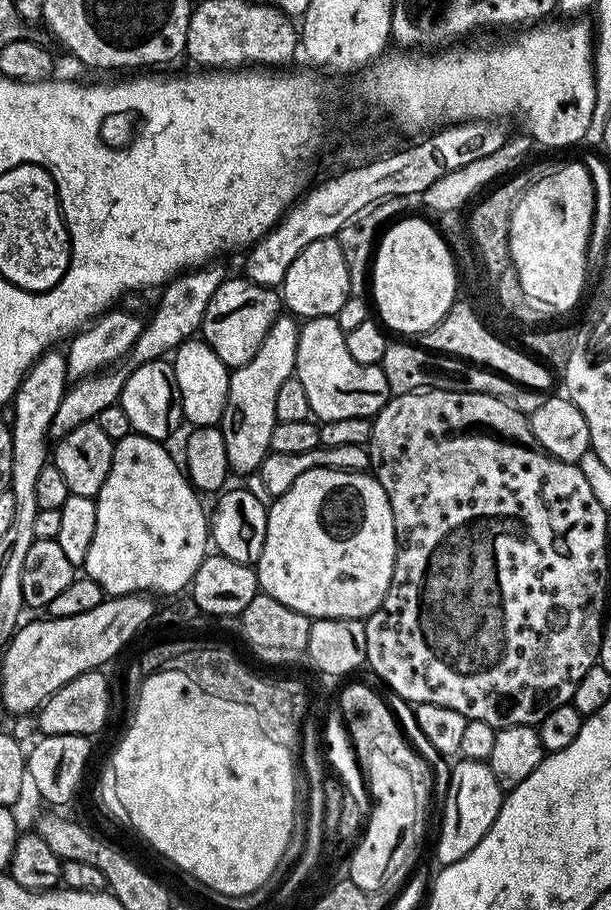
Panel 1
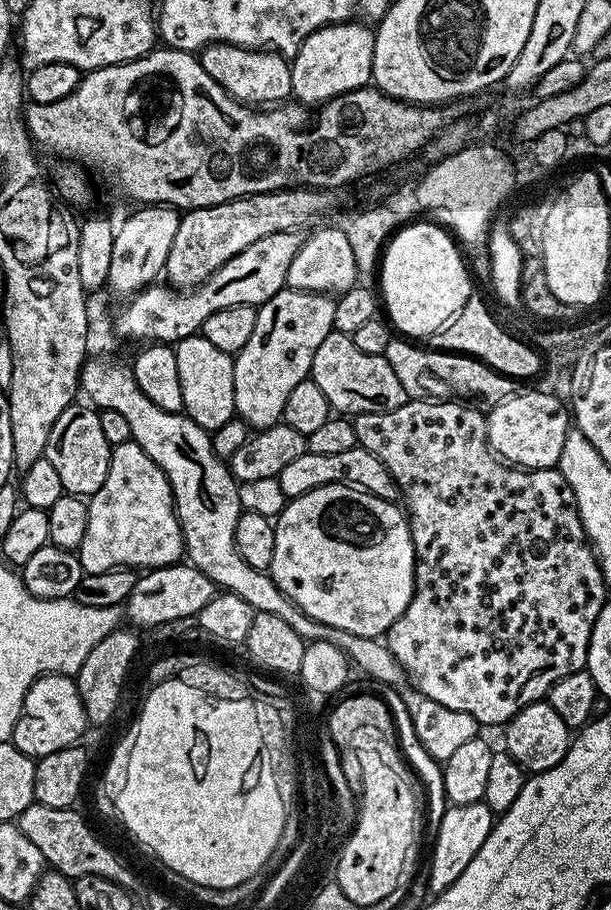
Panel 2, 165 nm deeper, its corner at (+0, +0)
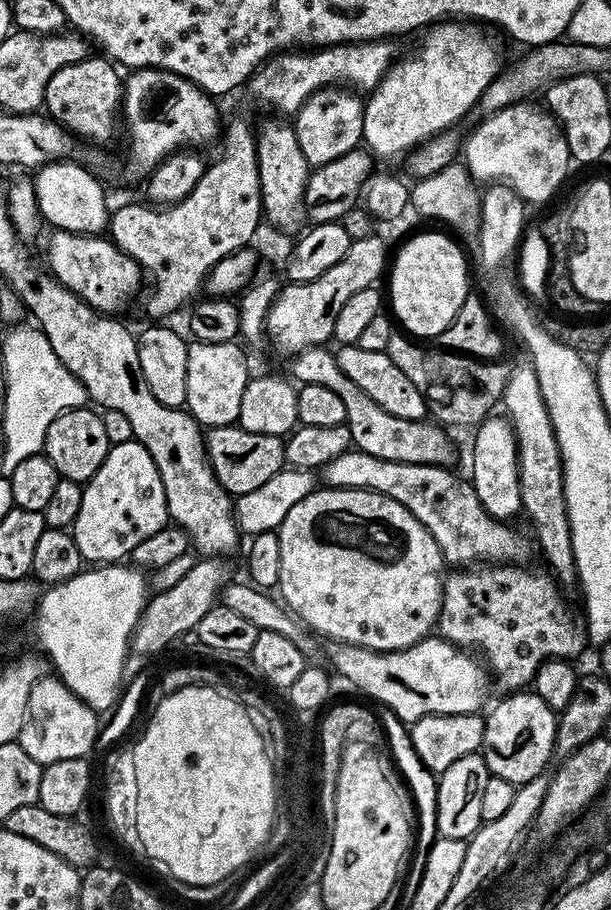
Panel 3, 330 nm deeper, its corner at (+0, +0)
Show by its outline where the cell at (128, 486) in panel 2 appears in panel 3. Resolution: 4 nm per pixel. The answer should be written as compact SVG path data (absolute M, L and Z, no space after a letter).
M131 440L111 445L102 466L86 481L82 507L70 531L84 561L104 566L131 557L138 542L158 534L169 520L166 490L162 490L158 466L154 466L154 458L138 441Z

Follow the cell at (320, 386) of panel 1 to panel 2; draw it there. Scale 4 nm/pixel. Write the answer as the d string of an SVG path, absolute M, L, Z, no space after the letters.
M333 330L322 346L318 346L310 378L318 382L322 394L326 394L326 402L330 402L332 409L340 414L393 412L410 399L406 390L402 390L402 382L398 382L394 370L390 370L390 362L386 362L384 356L362 354L346 332Z

